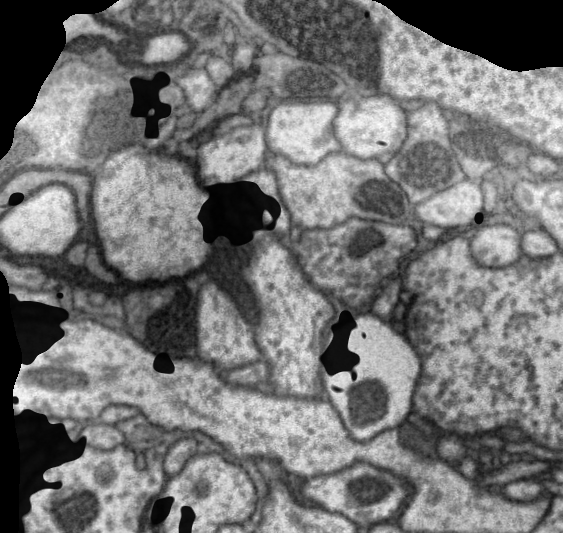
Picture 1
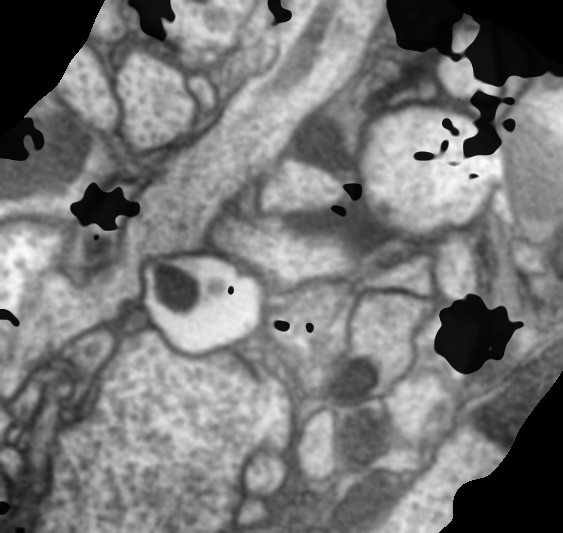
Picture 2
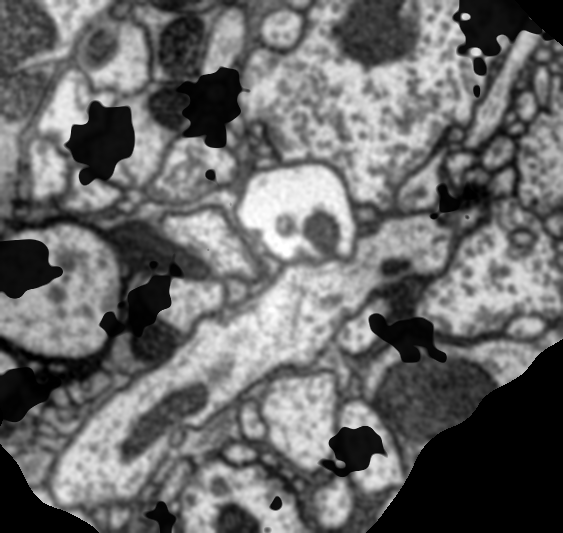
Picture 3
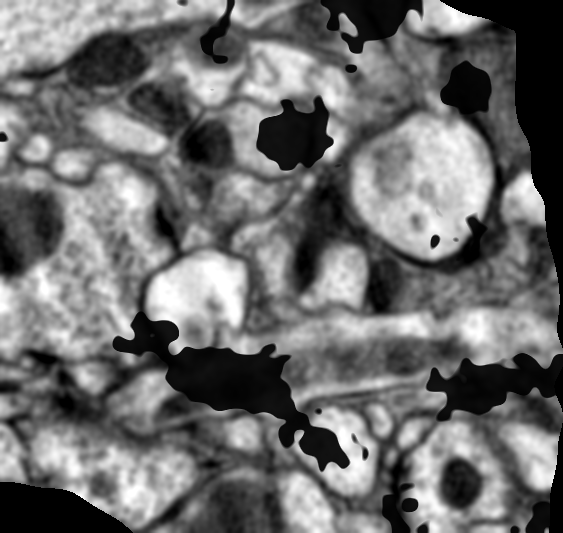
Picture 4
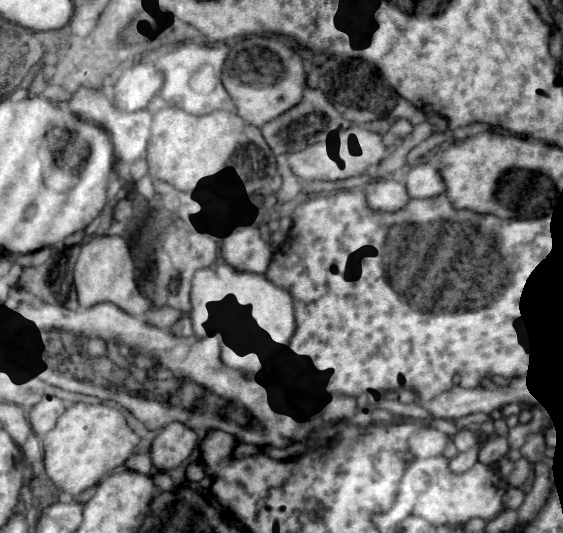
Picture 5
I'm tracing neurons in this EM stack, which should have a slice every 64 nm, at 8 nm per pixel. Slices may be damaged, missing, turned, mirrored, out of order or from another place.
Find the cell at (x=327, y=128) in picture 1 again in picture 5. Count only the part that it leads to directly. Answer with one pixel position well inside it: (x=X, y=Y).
(x=193, y=74)

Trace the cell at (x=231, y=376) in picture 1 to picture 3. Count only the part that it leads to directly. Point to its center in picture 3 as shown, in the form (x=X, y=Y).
(x=237, y=290)

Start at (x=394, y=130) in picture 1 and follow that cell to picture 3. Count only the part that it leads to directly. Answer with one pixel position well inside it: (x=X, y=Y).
(x=114, y=53)

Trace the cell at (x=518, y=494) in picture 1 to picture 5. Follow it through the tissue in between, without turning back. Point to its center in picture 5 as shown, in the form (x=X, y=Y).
(x=425, y=443)

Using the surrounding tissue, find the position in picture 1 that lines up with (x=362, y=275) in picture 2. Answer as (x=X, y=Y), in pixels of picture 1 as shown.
(x=280, y=236)

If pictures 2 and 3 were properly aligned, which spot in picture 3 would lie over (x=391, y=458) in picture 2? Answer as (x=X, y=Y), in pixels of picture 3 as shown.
(x=152, y=19)

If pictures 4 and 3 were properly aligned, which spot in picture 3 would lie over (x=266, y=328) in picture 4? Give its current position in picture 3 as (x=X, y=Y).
(x=266, y=279)

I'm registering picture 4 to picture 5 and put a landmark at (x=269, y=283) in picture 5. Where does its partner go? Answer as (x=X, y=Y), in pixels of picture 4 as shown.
(x=175, y=265)

